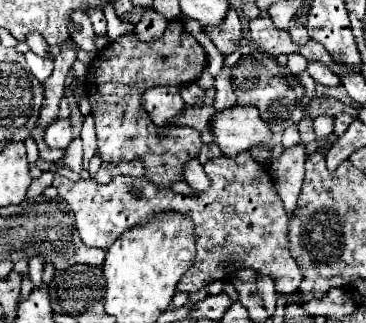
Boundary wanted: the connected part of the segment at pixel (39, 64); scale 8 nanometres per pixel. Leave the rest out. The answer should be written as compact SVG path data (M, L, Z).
M32 51L26 53L26 63L28 63L32 75L34 75L40 83L44 83L46 77L48 77L48 75L52 73L52 69L54 69L54 59L52 59L52 57L38 57L38 55L32 53Z

